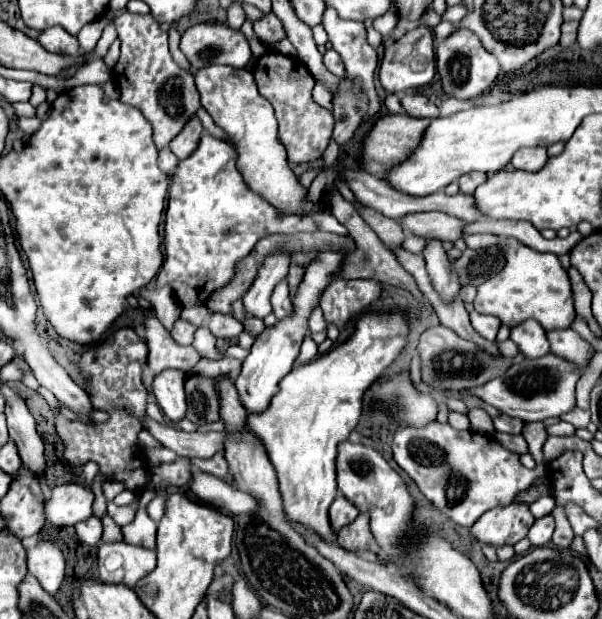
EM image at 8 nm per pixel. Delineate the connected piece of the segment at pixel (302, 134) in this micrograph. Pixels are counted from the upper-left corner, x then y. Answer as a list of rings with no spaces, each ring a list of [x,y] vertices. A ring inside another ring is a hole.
[[[269,51],[257,59],[253,77],[259,85],[259,93],[267,97],[267,101],[275,109],[275,117],[279,121],[279,139],[287,147],[287,159],[295,163],[315,161],[323,155],[331,133],[333,133],[333,115],[329,109],[317,105],[313,101],[313,85],[309,69],[295,55],[283,55]]]

